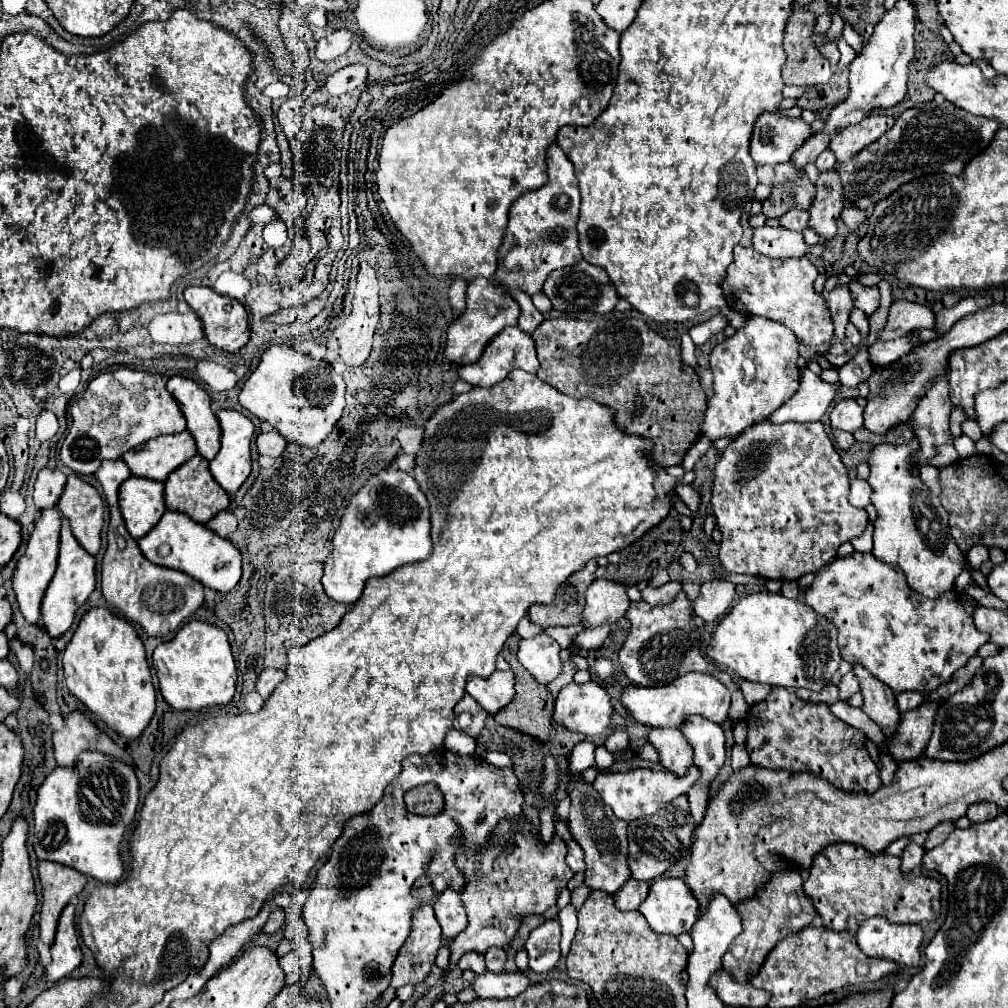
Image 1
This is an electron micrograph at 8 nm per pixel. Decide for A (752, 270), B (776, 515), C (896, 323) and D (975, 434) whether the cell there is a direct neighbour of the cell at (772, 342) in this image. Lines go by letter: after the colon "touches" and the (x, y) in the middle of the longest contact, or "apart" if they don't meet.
A: touches (777, 322)
B: touches (748, 427)
C: apart
D: apart

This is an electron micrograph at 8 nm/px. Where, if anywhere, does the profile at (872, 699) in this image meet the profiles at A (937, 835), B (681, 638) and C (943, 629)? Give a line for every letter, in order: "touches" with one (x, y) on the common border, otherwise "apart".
A: apart
B: apart
C: touches (875, 676)

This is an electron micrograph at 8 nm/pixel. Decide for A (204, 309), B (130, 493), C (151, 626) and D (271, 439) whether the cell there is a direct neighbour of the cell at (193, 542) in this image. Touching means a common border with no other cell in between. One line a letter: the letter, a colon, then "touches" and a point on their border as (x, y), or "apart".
A: apart
B: touches (154, 526)
C: touches (168, 567)
D: apart

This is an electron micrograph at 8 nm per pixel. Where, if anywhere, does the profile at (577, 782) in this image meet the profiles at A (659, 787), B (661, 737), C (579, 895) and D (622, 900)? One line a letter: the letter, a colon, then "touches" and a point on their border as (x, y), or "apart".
A: touches (608, 805)
B: apart
C: touches (589, 886)
D: touches (622, 885)

